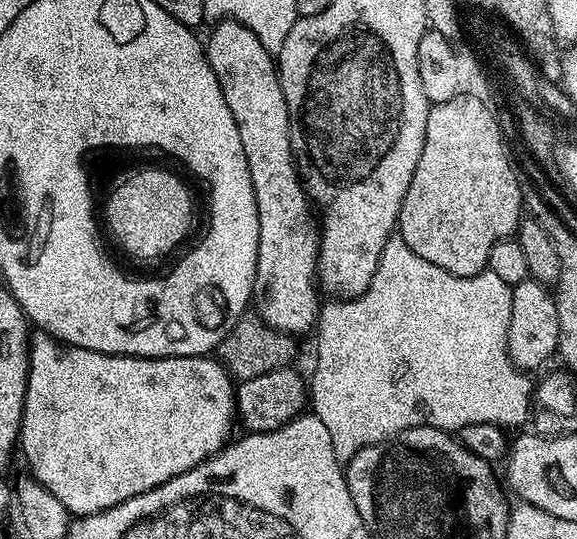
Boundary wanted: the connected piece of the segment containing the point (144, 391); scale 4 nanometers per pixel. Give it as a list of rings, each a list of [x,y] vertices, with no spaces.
[[[35,333],[30,339],[30,371],[26,385],[26,407],[22,413],[22,432],[20,435],[20,454],[26,457],[26,466],[29,477],[44,487],[71,516],[95,514],[104,512],[132,496],[140,496],[194,466],[199,466],[206,458],[218,453],[223,446],[231,441],[230,425],[236,422],[234,409],[234,392],[236,386],[232,375],[221,361],[214,356],[199,356],[196,358],[136,358],[121,354],[101,354],[85,350],[79,346],[64,348],[58,339],[49,334]]]

